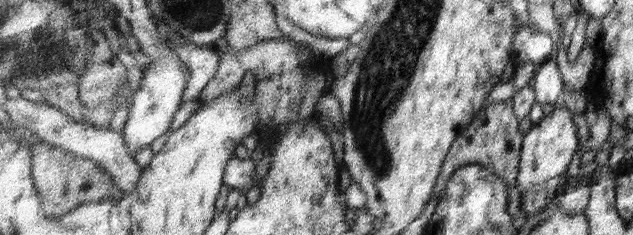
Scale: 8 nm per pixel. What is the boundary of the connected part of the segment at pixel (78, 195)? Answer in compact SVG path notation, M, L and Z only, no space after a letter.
M39 142L32 146L34 156L34 180L39 195L43 196L43 212L47 216L61 218L87 202L101 202L113 198L114 177L106 172L101 163L72 156L54 148L49 142Z

